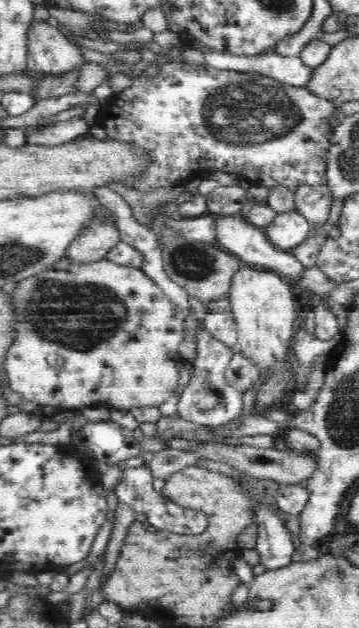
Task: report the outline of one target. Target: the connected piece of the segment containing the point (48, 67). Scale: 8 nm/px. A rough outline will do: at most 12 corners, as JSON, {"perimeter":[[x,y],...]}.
{"perimeter":[[36,16],[28,72],[63,76],[83,62],[71,37]]}

